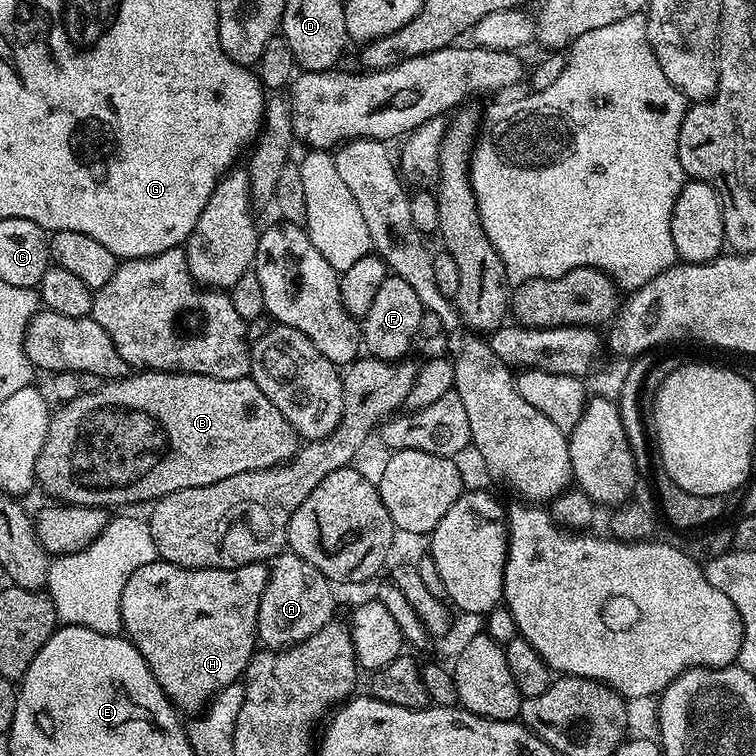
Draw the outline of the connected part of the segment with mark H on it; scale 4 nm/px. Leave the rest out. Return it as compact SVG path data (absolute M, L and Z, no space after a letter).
M159 558L130 575L122 590L123 631L138 654L146 658L146 666L150 666L158 686L162 686L181 713L199 713L207 708L216 693L226 690L226 686L237 683L243 677L258 648L256 619L268 576L269 565L264 562L237 568L183 568Z

